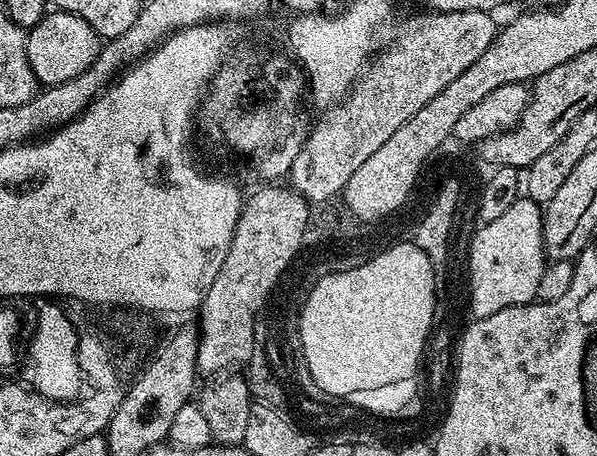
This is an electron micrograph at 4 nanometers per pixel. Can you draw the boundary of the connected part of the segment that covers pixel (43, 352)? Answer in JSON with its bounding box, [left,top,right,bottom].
[27,300,83,401]

